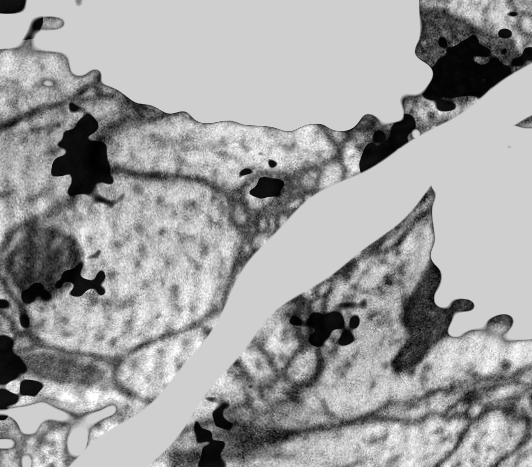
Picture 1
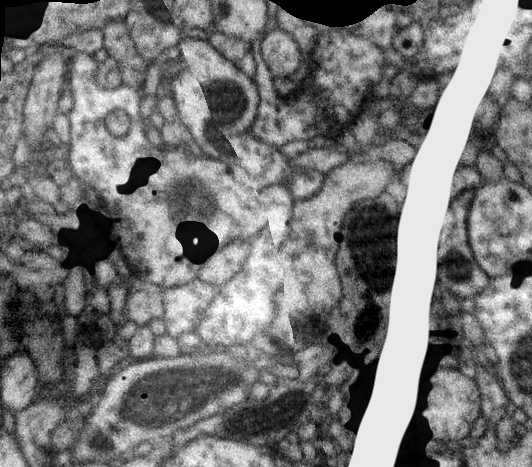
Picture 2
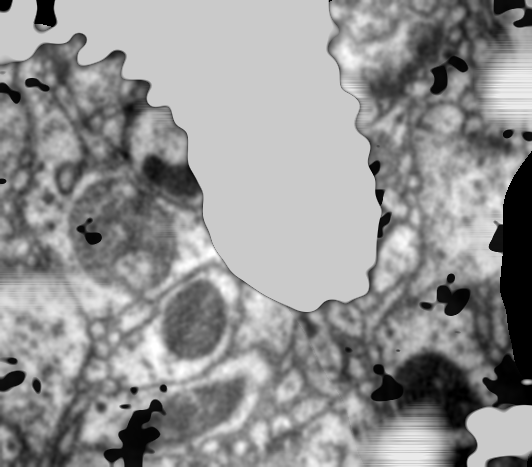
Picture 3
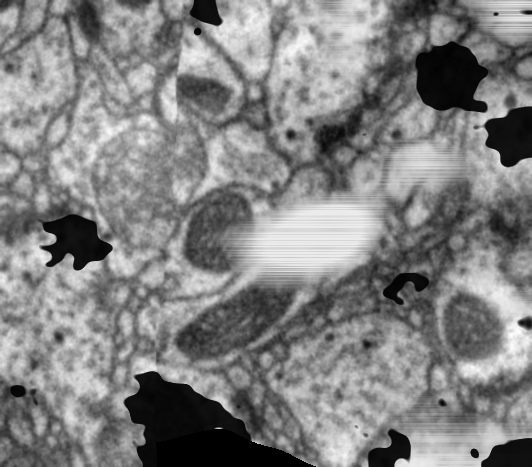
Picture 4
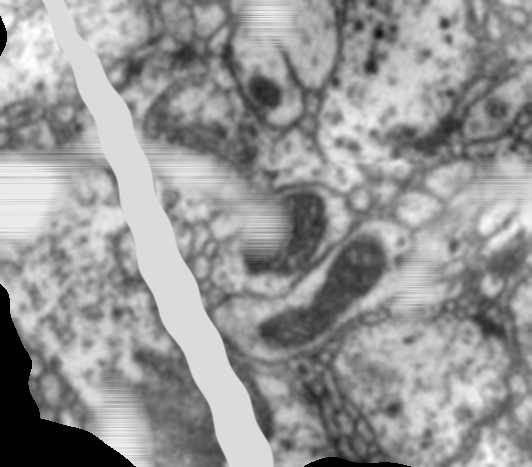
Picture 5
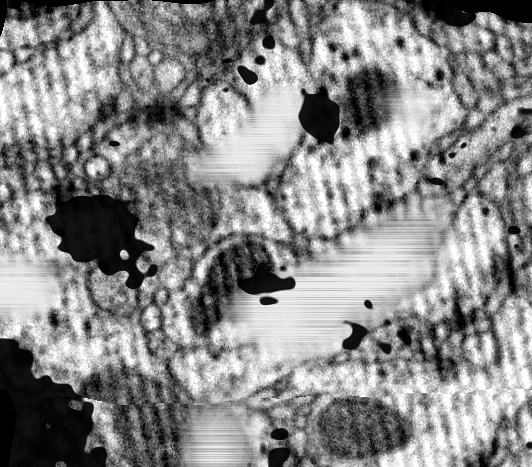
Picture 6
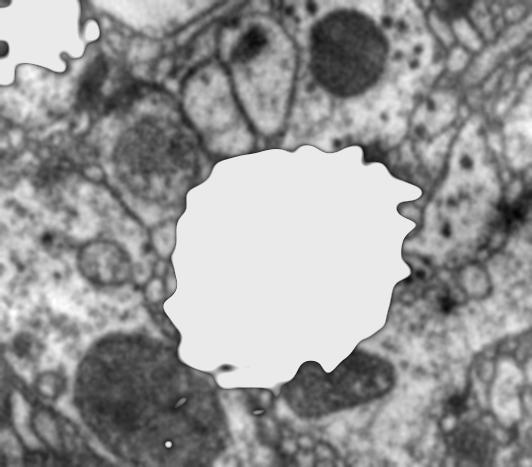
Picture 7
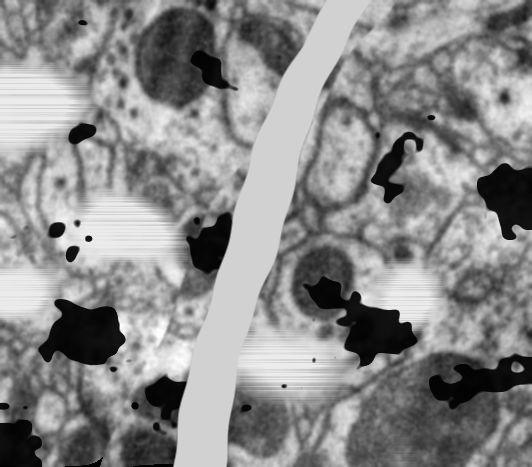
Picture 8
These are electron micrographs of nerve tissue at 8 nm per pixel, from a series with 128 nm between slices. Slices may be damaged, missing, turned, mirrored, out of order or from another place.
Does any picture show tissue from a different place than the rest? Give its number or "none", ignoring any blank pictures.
1

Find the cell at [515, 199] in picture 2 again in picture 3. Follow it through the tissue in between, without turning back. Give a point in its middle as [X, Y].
[399, 255]

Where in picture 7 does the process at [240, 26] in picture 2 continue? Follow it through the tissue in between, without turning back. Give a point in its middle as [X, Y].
[260, 59]

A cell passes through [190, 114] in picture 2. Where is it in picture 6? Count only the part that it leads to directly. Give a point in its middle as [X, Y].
[225, 122]

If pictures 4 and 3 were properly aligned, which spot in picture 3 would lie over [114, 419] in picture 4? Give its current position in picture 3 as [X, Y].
[80, 464]

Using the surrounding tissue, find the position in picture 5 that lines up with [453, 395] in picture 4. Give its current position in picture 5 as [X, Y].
[526, 400]

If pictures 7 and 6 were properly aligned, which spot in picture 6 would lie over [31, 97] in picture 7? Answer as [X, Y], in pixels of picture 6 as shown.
[51, 113]

